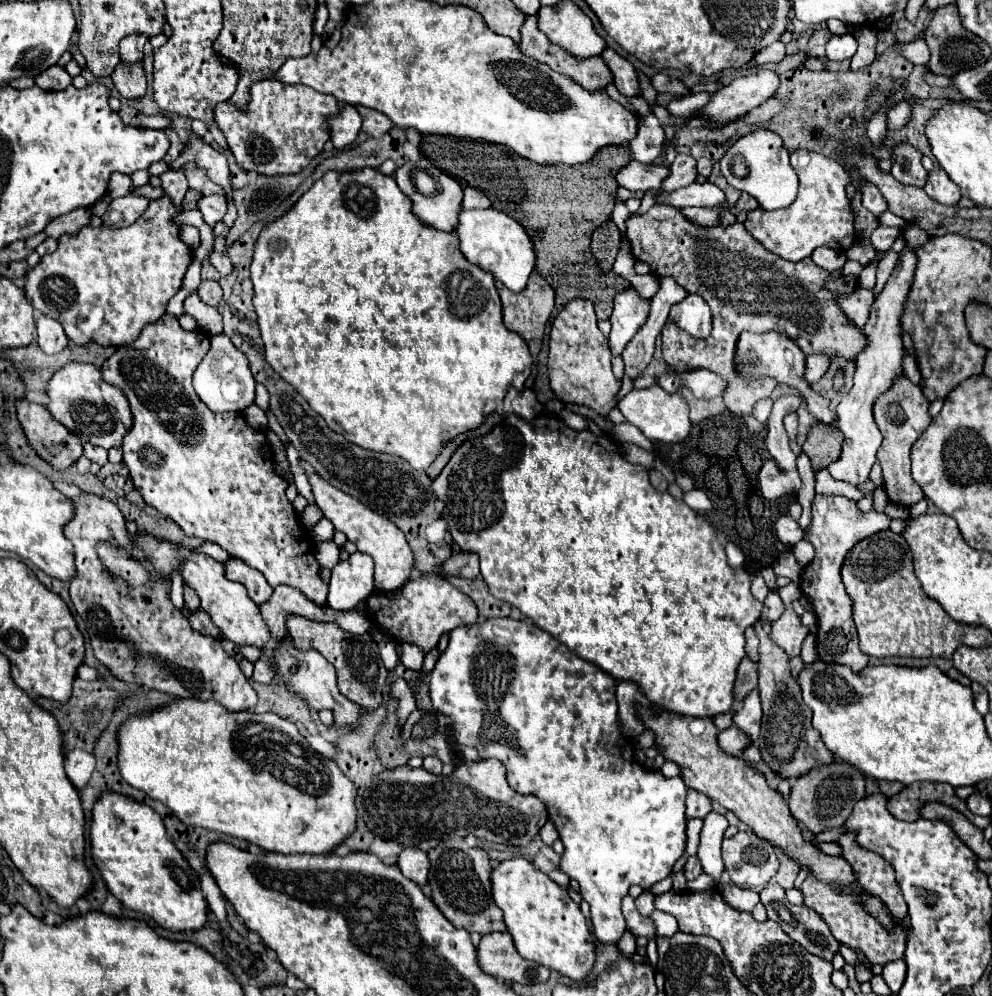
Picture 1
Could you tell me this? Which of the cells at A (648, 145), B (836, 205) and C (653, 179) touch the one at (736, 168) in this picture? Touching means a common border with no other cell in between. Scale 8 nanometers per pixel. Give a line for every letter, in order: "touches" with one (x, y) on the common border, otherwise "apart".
A: apart
B: touches (797, 188)
C: apart

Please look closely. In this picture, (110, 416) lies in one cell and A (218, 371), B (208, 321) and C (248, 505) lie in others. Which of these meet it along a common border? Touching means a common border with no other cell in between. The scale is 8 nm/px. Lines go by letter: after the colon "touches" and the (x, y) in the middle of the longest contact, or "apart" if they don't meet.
A: apart
B: apart
C: touches (126, 399)

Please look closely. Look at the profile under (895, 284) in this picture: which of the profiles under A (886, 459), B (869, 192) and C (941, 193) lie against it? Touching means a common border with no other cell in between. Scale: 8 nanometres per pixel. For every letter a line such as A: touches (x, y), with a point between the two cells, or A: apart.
A: touches (873, 417)
B: apart
C: apart

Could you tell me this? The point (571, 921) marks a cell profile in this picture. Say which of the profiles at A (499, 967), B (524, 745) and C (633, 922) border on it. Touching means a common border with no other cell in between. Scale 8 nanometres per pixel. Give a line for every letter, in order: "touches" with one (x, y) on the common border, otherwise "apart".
A: touches (525, 957)
B: touches (591, 930)
C: apart

